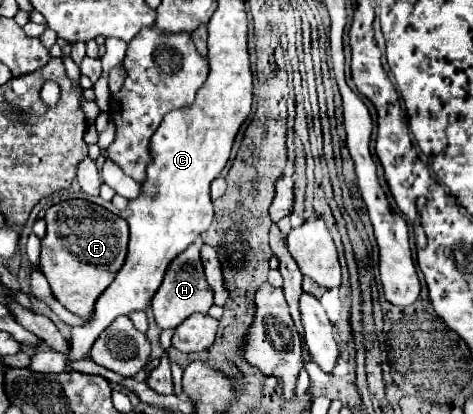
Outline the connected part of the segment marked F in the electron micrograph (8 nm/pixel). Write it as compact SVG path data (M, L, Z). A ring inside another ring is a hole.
M68 199L52 205L46 215L46 235L40 239L40 269L46 275L54 297L74 315L88 319L98 295L114 281L128 247L128 223L112 211L84 201Z

